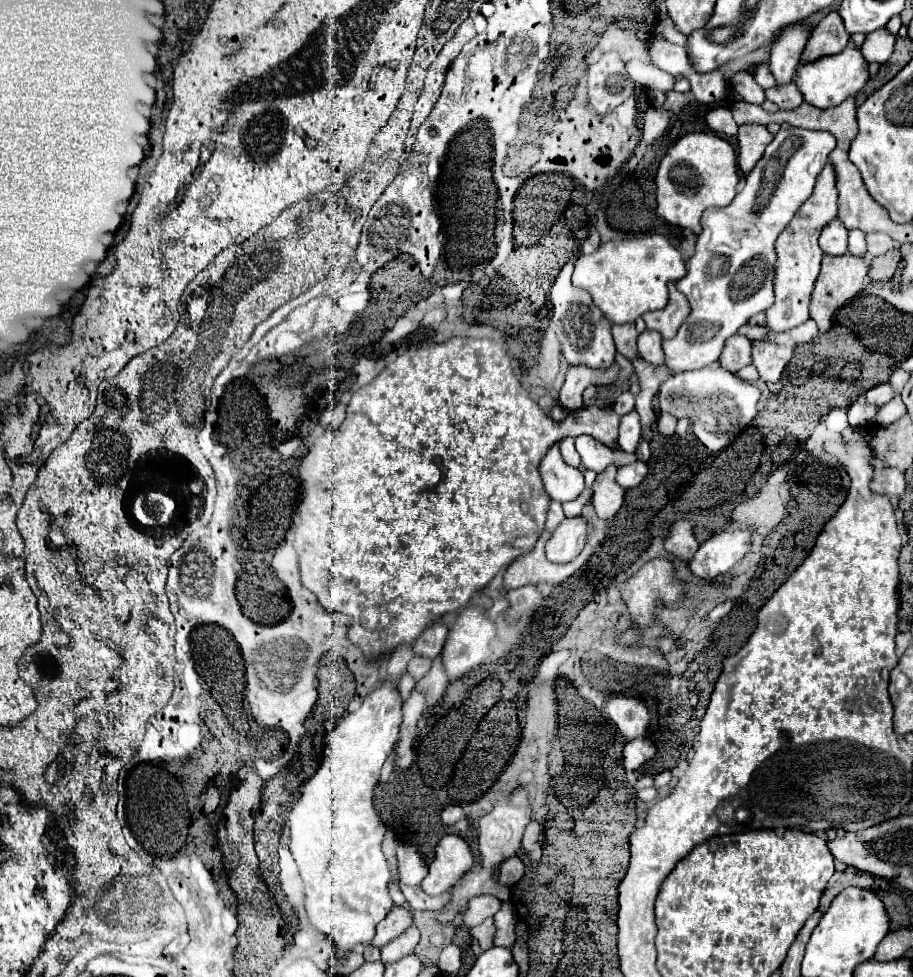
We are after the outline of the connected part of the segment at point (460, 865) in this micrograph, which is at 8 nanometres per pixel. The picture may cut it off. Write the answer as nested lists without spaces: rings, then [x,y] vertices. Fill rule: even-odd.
[[[442,837],[436,843],[436,857],[428,867],[428,875],[422,879],[420,889],[428,895],[440,895],[448,891],[468,869],[472,869],[472,865],[474,865],[474,855],[462,837]]]

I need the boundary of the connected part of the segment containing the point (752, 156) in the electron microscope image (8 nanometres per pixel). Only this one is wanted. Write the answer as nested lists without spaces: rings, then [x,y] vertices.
[[[742,125],[738,133],[738,165],[744,175],[748,175],[754,165],[764,155],[768,141],[772,141],[772,133],[764,125]]]

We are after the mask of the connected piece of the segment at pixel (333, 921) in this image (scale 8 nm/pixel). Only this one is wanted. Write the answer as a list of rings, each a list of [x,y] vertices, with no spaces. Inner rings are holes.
[[[382,681],[366,699],[360,709],[350,713],[334,731],[330,745],[326,747],[326,759],[322,767],[310,777],[304,785],[300,801],[292,809],[292,827],[290,827],[290,853],[300,869],[306,893],[306,913],[314,929],[334,939],[336,957],[344,959],[346,953],[358,943],[370,943],[376,931],[376,925],[392,911],[394,903],[388,893],[390,873],[386,859],[382,855],[380,843],[386,831],[386,825],[380,819],[378,811],[372,805],[372,791],[380,779],[380,769],[388,759],[392,747],[398,741],[398,729],[402,723],[402,697],[392,681]]]

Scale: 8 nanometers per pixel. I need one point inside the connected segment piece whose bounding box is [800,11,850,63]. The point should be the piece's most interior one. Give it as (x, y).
(829, 37)

